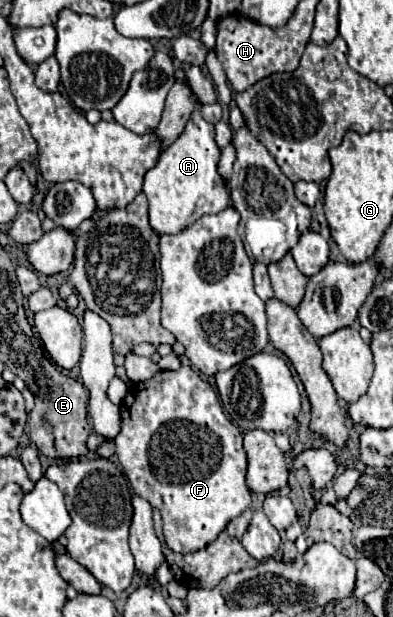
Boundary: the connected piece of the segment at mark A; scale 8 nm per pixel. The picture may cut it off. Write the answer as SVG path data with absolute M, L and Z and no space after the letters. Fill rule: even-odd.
M195 110L183 134L161 152L159 162L145 174L141 192L147 196L149 224L157 234L177 234L201 216L221 212L229 206L229 192L217 174L221 150L217 148L213 134L213 126Z

